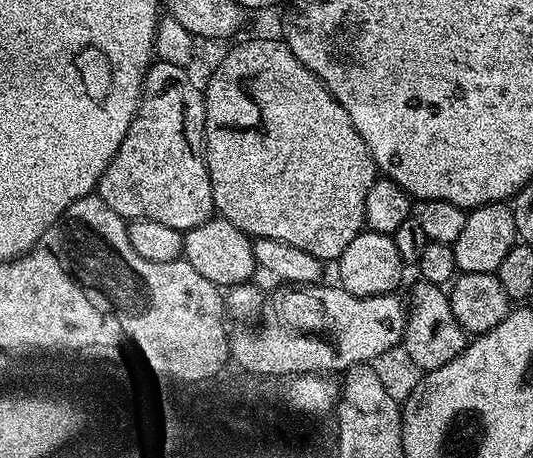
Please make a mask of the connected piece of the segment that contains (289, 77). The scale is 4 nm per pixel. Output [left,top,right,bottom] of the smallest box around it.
[204,37,376,263]

